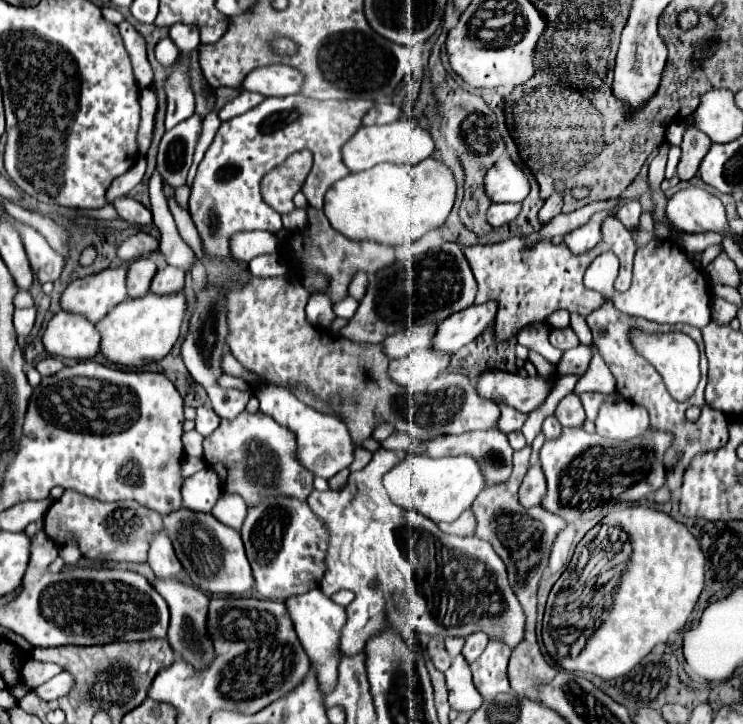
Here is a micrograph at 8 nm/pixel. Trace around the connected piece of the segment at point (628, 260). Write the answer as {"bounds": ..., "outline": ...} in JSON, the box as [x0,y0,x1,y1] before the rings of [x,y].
{"bounds":[594,219,636,291],"outline":[[[616,219],[604,221],[604,239],[594,255],[600,255],[604,251],[612,251],[620,259],[620,277],[616,279],[616,291],[626,291],[632,281],[632,259],[636,245],[632,241],[632,235],[622,227],[622,223],[616,223]]]}

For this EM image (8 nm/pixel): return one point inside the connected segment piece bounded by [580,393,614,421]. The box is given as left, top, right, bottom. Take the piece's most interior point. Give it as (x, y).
(591, 401)

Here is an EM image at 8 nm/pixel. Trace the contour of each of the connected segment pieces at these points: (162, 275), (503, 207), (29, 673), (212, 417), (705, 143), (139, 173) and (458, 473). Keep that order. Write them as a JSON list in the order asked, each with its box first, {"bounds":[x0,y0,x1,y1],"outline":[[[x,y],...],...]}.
[{"bounds":[150,265,184,295],"outline":[[[162,265],[154,279],[150,291],[156,295],[166,295],[166,293],[176,293],[184,289],[184,269],[172,267],[172,265]]]},{"bounds":[488,203,522,227],"outline":[[[494,203],[488,209],[488,223],[492,227],[502,227],[518,217],[522,211],[522,203]]]},{"bounds":[24,659,64,689],"outline":[[[28,659],[28,663],[24,665],[24,685],[34,689],[34,687],[40,687],[42,683],[46,683],[48,679],[52,679],[54,675],[62,673],[64,669],[60,665],[52,665],[52,663],[40,663],[36,659]]]},{"bounds":[196,407,220,437],"outline":[[[198,407],[196,409],[196,431],[204,437],[208,437],[220,423],[220,417],[208,409],[208,407]]]},{"bounds":[678,125,712,181],"outline":[[[690,125],[684,131],[684,139],[682,139],[682,159],[678,163],[678,177],[682,181],[692,179],[698,173],[700,161],[704,159],[704,155],[708,153],[712,141],[708,139],[708,135],[700,133],[698,127]]]},{"bounds":[106,157,146,203],"outline":[[[138,157],[138,161],[130,167],[130,171],[126,171],[122,177],[118,177],[110,189],[106,191],[106,201],[108,203],[114,203],[112,199],[118,199],[118,197],[124,197],[128,195],[144,177],[146,173],[146,157]]]},{"bounds":[384,455,486,523],"outline":[[[408,455],[400,465],[396,465],[386,477],[384,477],[386,491],[390,499],[406,509],[412,509],[434,523],[440,521],[454,521],[460,517],[462,511],[466,511],[480,491],[486,487],[486,479],[480,471],[478,461],[472,455],[456,455],[456,457],[416,457]]]}]

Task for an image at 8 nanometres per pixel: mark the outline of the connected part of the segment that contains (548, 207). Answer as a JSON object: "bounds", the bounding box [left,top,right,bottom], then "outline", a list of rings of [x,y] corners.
{"bounds":[538,191,564,223],"outline":[[[554,191],[554,193],[546,199],[544,207],[540,209],[538,219],[540,219],[542,223],[548,223],[552,217],[556,217],[556,215],[562,211],[562,205],[564,205],[564,193],[562,193],[562,191]]]}

